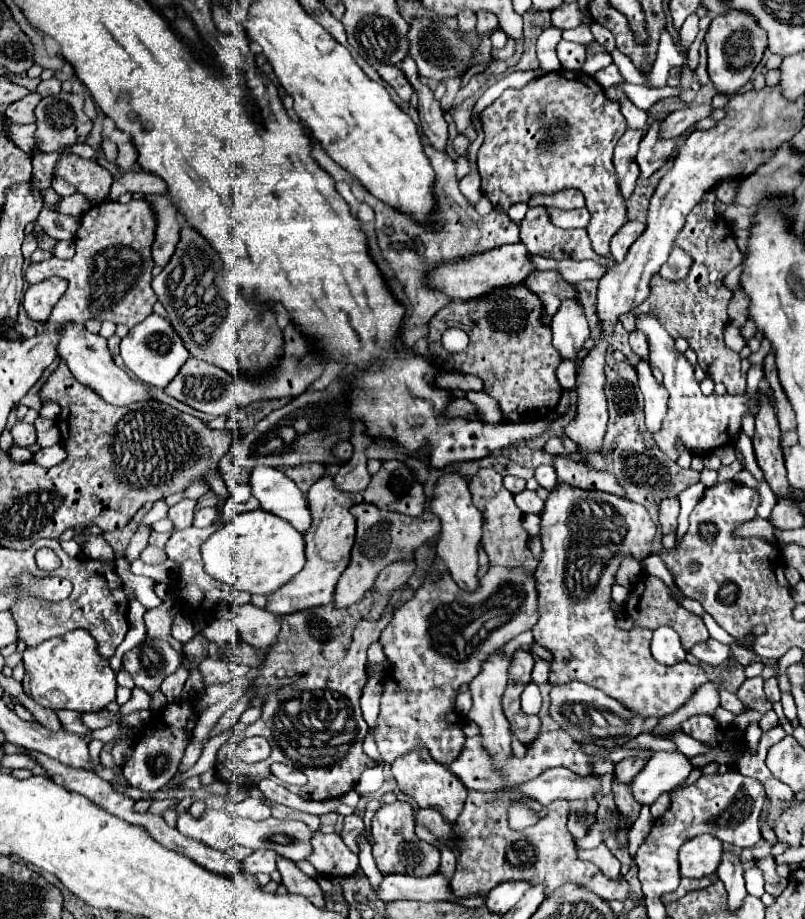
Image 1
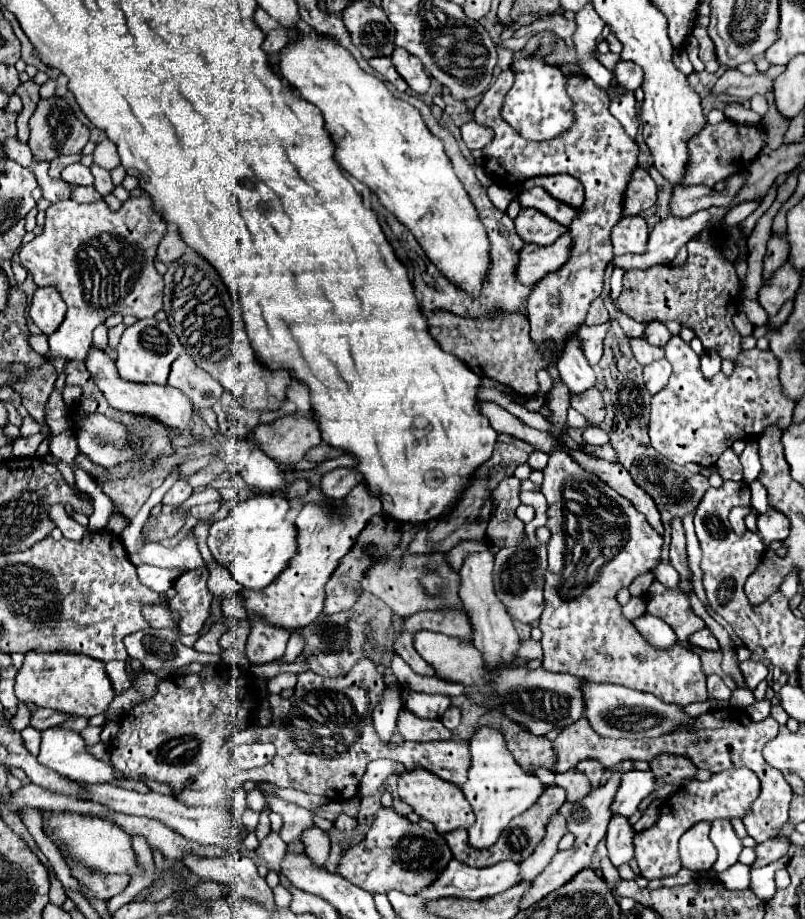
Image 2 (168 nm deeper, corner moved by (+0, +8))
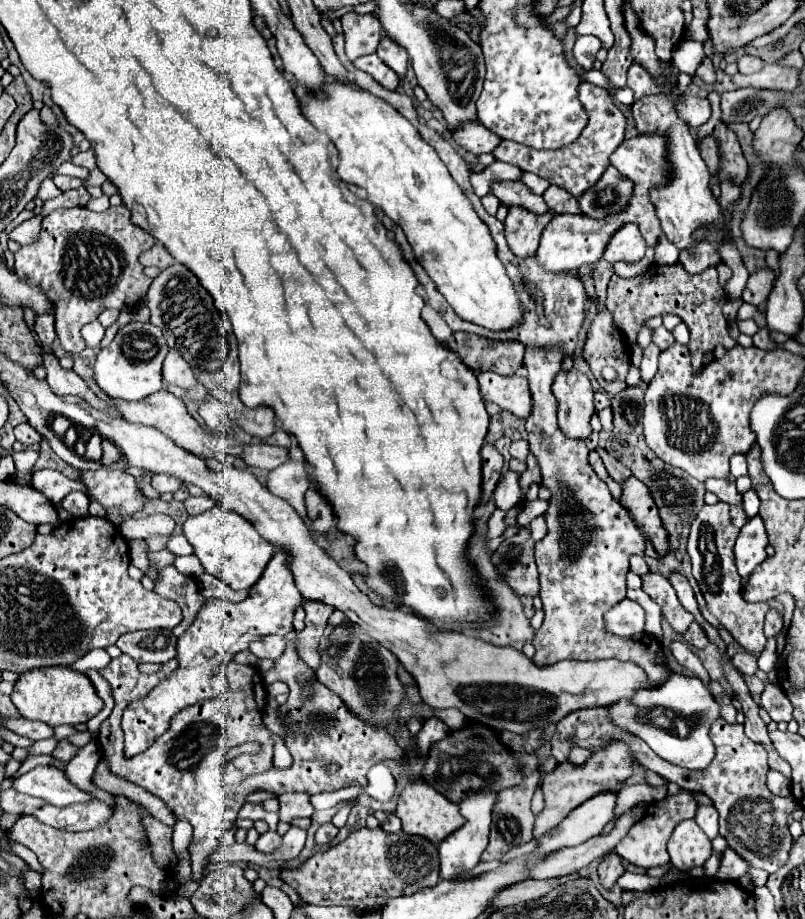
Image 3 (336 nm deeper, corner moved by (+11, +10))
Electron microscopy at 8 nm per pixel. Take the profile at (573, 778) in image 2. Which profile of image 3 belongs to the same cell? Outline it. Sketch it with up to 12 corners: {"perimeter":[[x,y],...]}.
{"perimeter":[[620,740],[584,764],[558,764],[542,780],[546,808],[534,838],[596,794],[634,774]]}

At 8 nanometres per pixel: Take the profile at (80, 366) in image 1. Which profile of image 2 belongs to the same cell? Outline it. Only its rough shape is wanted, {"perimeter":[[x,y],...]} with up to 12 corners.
{"perimeter":[[103,350],[85,366],[107,402],[191,432],[193,406],[179,390],[123,380]]}

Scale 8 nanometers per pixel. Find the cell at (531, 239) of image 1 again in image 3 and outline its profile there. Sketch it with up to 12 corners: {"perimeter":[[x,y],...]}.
{"perimeter":[[512,206],[504,222],[510,250],[534,256],[554,216]]}

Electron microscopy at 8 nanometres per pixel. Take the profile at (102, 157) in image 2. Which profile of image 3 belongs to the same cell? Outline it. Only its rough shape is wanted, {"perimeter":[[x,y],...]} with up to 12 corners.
{"perimeter":[[90,150],[72,156],[72,164],[94,170],[96,158]]}

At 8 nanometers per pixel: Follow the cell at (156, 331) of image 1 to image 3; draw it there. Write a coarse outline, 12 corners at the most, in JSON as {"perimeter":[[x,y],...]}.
{"perimeter":[[150,322],[122,326],[94,364],[112,400],[144,400],[168,354]]}

